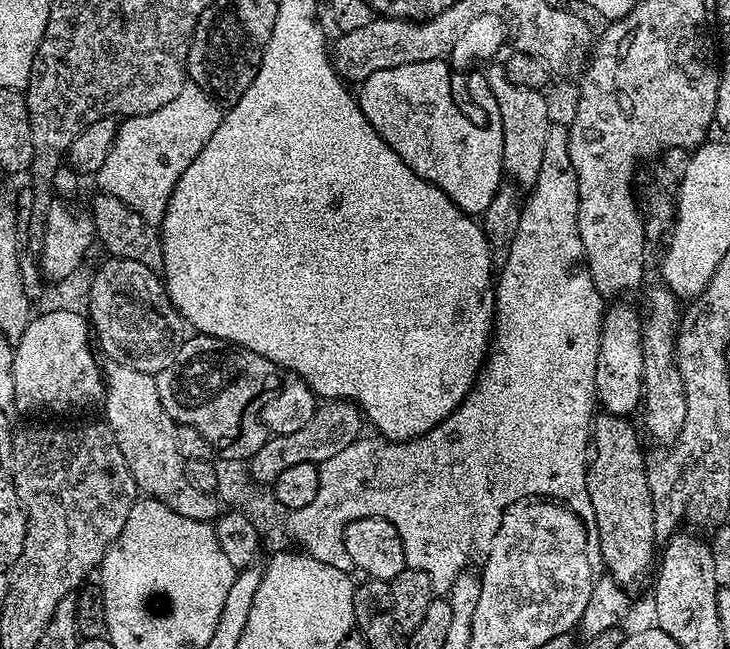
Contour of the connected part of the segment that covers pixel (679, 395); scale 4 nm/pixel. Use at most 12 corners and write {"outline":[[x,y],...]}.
{"outline":[[663,283],[643,289],[642,411],[668,446],[685,418],[676,365],[682,308]]}

